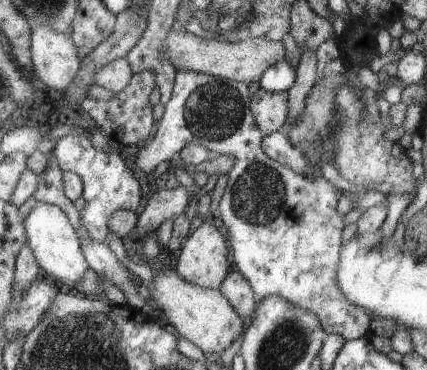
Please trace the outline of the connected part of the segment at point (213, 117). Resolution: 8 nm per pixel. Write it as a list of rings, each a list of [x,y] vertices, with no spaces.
[[[184,69],[175,71],[172,97],[165,104],[166,112],[158,121],[154,137],[145,147],[131,150],[136,157],[136,165],[145,174],[152,173],[158,165],[170,161],[175,153],[180,153],[188,143],[201,144],[216,155],[234,157],[234,166],[228,173],[228,185],[217,214],[228,229],[236,268],[254,287],[258,301],[270,295],[278,295],[300,309],[312,311],[323,322],[324,331],[328,335],[336,333],[342,335],[346,341],[370,335],[371,317],[364,309],[344,299],[344,293],[336,283],[338,251],[342,245],[342,229],[345,228],[340,221],[340,217],[344,215],[338,215],[337,212],[337,204],[342,197],[341,190],[324,178],[318,181],[308,180],[304,175],[292,171],[288,165],[270,159],[262,151],[261,142],[264,136],[250,110],[250,85]]]

